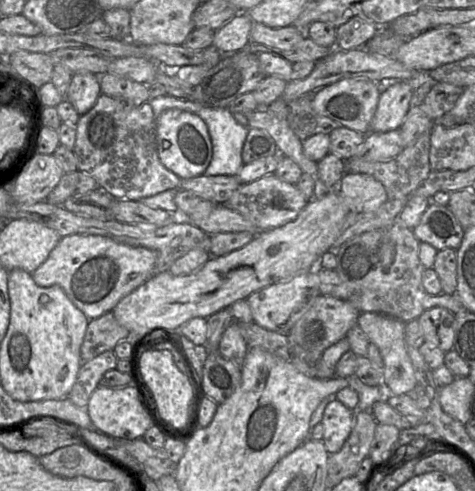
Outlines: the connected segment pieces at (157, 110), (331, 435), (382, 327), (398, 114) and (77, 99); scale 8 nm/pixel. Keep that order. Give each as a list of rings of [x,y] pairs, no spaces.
[[[164,96],[149,100],[155,119],[158,118],[162,112],[168,109],[180,109],[189,113],[193,113],[200,117],[207,125],[209,135],[212,142],[213,156],[212,160],[203,175],[206,176],[236,176],[244,165],[242,161],[242,149],[248,135],[248,125],[240,125],[237,118],[228,108],[209,108],[200,105],[197,102],[192,102],[184,99],[179,99],[174,96]]]
[[[338,400],[325,407],[320,422],[324,429],[322,442],[328,454],[337,453],[347,440],[353,427],[353,411]]]
[[[364,312],[359,314],[357,325],[366,335],[368,341],[378,348],[383,359],[384,391],[386,395],[406,395],[416,386],[417,381],[411,360],[406,352],[405,323],[386,315]]]
[[[407,81],[384,86],[370,124],[370,132],[385,133],[399,129],[410,110],[413,92],[413,87]]]
[[[88,73],[72,75],[64,99],[72,104],[80,116],[86,114],[101,95],[99,77]]]

